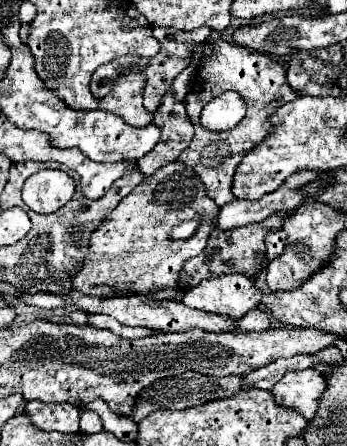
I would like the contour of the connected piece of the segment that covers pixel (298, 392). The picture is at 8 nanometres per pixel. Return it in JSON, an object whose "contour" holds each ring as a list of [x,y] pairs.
{"contour":[[[314,367],[286,373],[272,389],[274,401],[278,405],[298,409],[298,413],[302,413],[308,421],[314,419],[314,413],[318,411],[318,401],[324,391],[326,377]]]}

